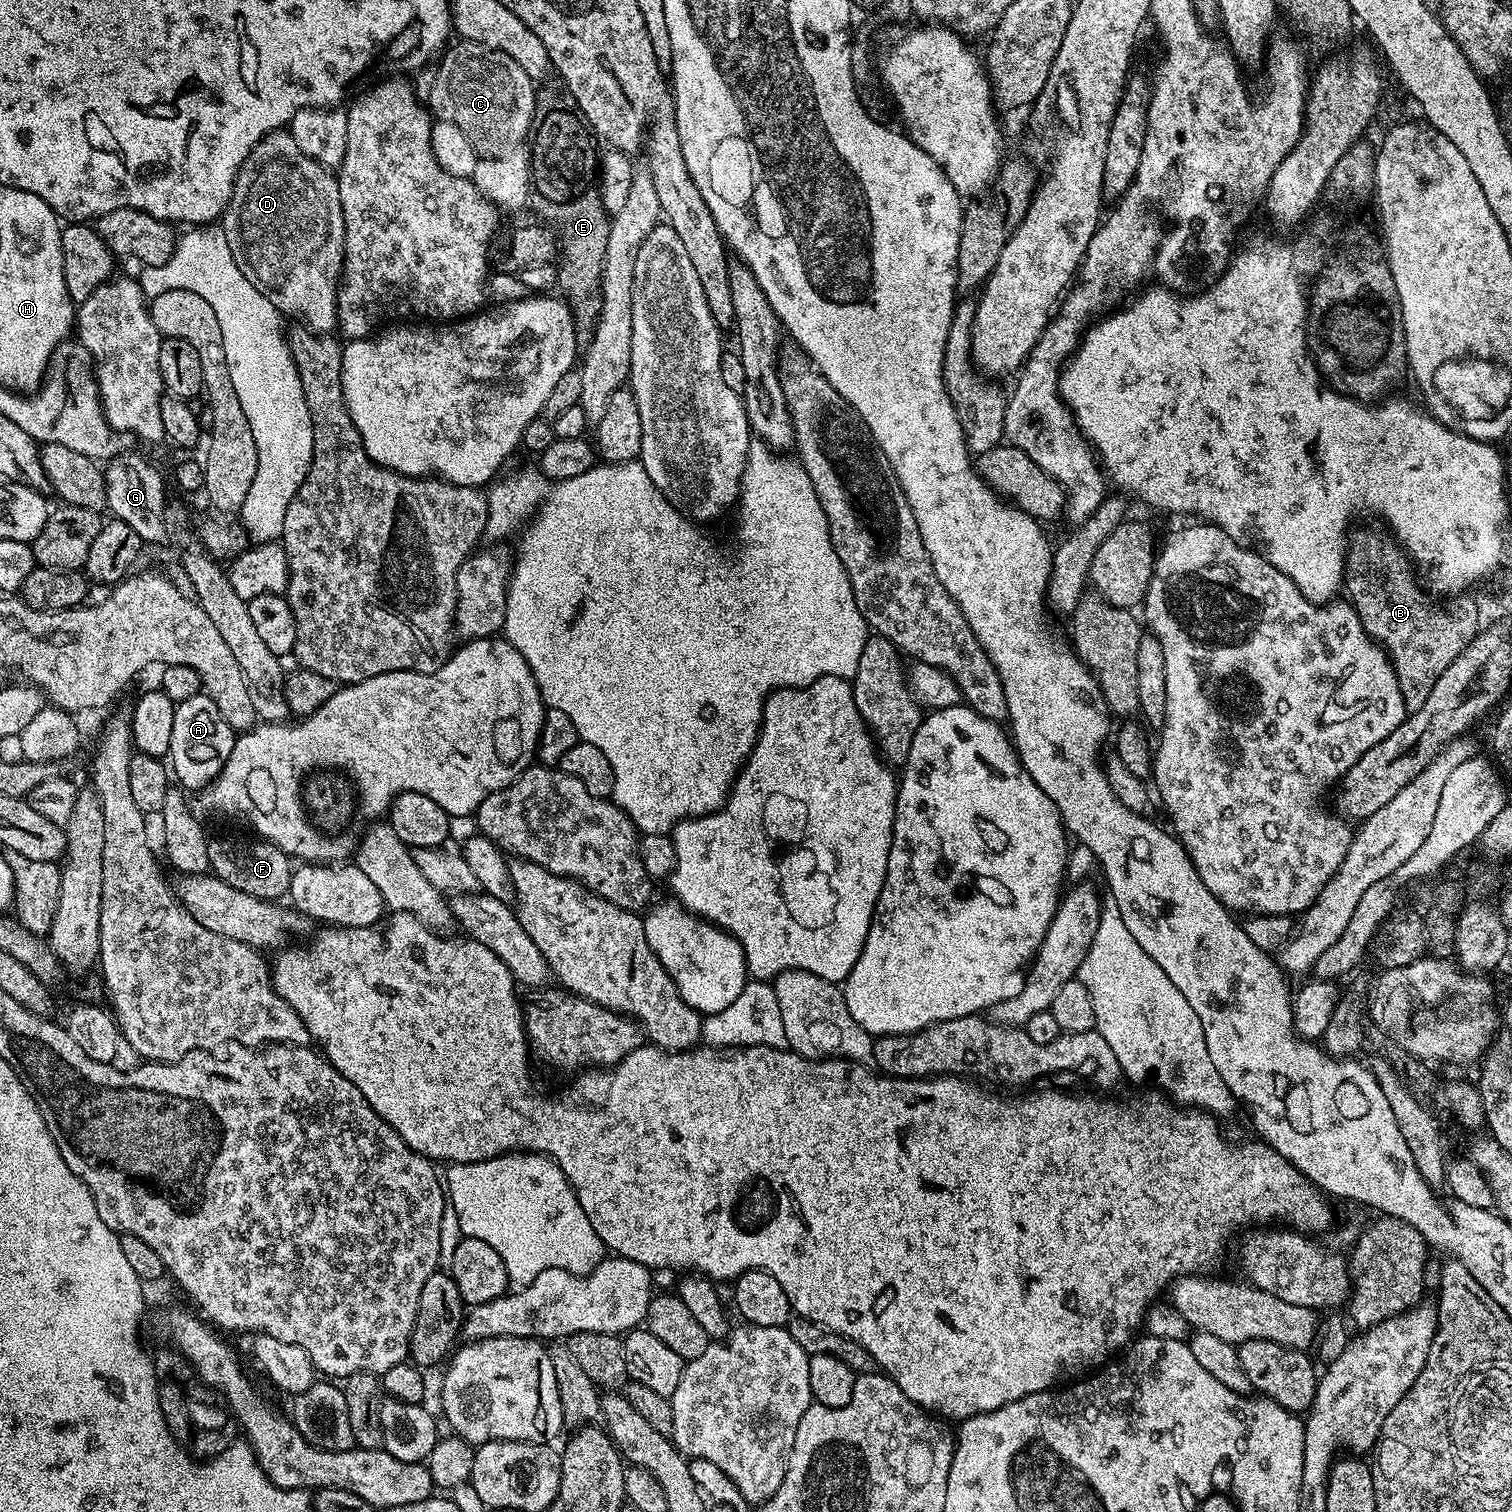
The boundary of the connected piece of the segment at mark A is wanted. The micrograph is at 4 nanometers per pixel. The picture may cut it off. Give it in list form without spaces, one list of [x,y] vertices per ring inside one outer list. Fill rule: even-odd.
[[[201,694],[194,698],[186,698],[186,702],[177,704],[167,759],[170,761],[171,775],[175,781],[177,778],[179,787],[184,790],[207,789],[222,770],[226,758],[230,758],[230,750],[236,737],[237,733],[233,732],[231,726],[222,718],[218,706],[214,706],[209,696]]]

